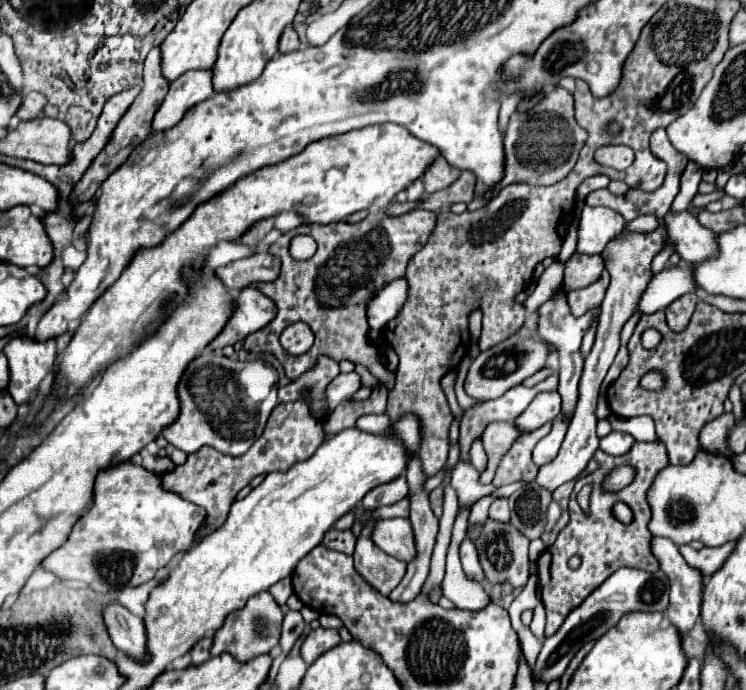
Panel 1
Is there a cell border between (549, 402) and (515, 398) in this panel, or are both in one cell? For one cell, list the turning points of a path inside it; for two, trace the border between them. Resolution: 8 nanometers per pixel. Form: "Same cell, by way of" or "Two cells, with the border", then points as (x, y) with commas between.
Two cells, with the border (514, 423), (522, 416), (525, 409), (527, 409), (531, 401), (539, 393), (557, 390)

